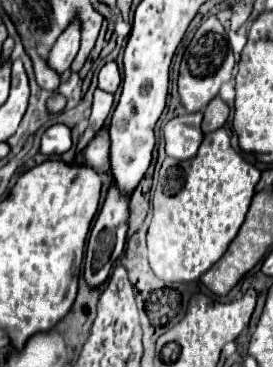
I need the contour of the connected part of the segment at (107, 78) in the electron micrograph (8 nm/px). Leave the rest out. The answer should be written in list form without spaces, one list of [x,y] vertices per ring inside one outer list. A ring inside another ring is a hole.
[[[108,61],[100,73],[98,73],[98,87],[108,91],[108,93],[114,93],[120,85],[120,69],[116,65],[116,61]]]

